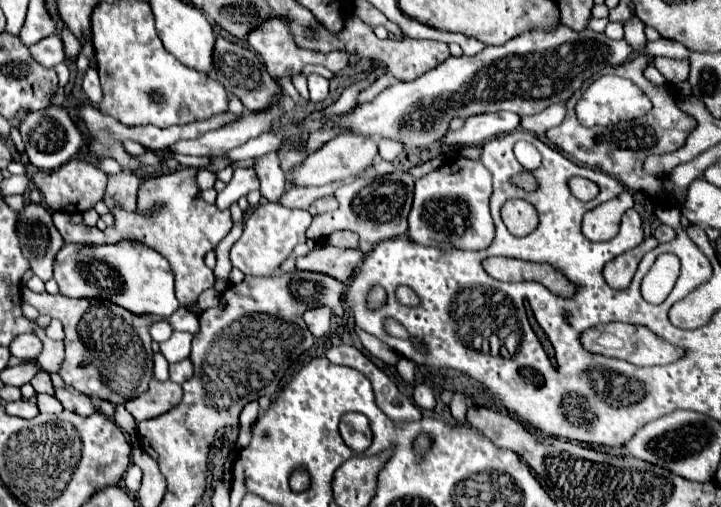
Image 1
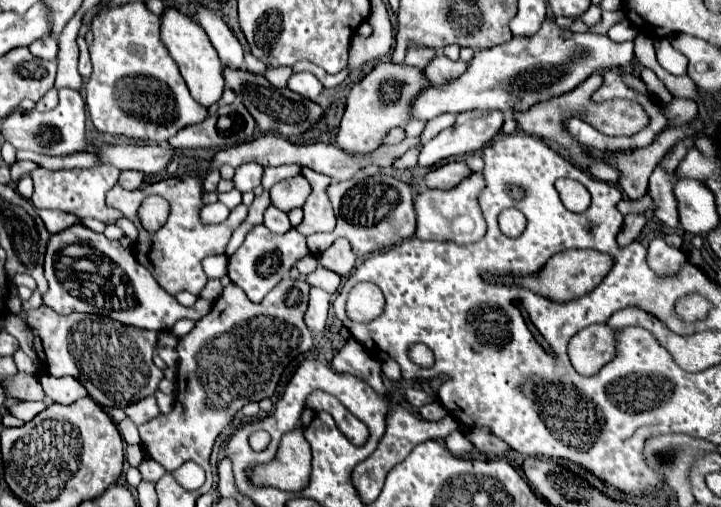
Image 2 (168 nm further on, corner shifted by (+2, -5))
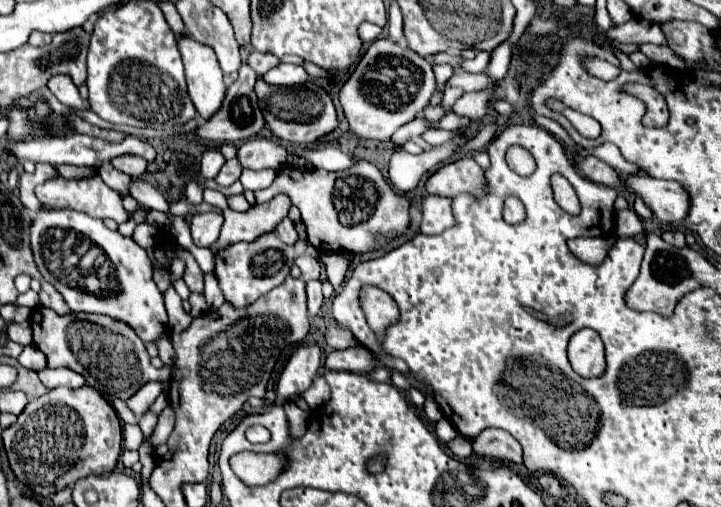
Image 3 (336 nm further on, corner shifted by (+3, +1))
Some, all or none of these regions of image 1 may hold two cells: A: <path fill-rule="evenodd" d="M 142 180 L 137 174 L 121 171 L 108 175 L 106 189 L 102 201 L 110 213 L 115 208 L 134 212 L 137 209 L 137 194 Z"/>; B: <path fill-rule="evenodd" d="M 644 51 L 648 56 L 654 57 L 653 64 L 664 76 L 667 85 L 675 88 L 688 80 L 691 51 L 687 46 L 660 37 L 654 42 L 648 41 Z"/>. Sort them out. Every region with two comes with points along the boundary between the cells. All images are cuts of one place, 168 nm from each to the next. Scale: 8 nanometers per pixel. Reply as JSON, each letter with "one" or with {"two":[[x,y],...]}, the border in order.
{"A":"one","B":{"two":[[654,57],[662,56],[688,61]]}}

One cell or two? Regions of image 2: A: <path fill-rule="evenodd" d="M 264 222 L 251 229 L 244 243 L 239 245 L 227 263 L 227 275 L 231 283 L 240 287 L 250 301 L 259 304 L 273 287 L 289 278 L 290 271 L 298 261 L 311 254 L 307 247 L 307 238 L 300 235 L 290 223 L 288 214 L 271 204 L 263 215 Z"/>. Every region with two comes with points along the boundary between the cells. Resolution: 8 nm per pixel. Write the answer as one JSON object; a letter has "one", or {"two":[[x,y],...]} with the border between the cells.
{"A":{"two":[[262,224],[277,234],[282,234],[292,228]]}}

